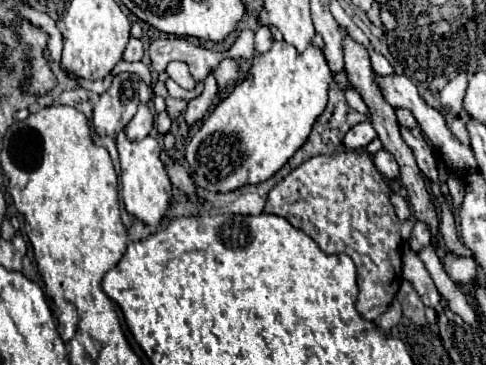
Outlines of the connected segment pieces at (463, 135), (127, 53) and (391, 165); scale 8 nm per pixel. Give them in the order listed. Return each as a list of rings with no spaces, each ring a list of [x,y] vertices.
[[[456,118],[456,120],[450,124],[450,130],[452,130],[452,134],[454,134],[460,142],[468,144],[468,132],[466,132],[466,126],[464,126],[464,120],[462,120],[462,118]]]
[[[130,38],[128,46],[126,46],[126,50],[124,50],[124,60],[126,60],[126,62],[138,62],[138,60],[142,60],[142,56],[144,56],[142,40]]]
[[[378,150],[372,156],[372,162],[374,162],[374,166],[378,168],[380,174],[388,176],[388,180],[394,180],[398,176],[398,164],[396,164],[394,156],[388,150]]]

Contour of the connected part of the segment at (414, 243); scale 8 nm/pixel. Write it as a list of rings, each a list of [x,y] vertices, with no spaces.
[[[416,222],[416,226],[414,226],[414,232],[412,232],[410,240],[408,240],[410,248],[412,248],[414,252],[418,252],[420,248],[428,246],[430,242],[432,242],[432,234],[430,234],[430,228],[428,228],[428,224],[426,224],[426,222]]]

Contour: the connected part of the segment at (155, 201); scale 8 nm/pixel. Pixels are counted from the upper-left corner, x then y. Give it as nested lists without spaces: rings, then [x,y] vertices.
[[[122,130],[116,136],[116,146],[122,164],[120,178],[122,178],[122,198],[126,210],[148,226],[160,226],[160,220],[172,198],[172,186],[164,170],[164,164],[160,160],[160,144],[152,136],[144,138],[142,142],[132,142],[126,138],[126,132]]]

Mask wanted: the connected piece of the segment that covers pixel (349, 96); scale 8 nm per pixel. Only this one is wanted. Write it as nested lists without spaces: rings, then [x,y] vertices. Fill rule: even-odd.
[[[350,87],[345,91],[345,98],[350,108],[362,114],[367,113],[368,108],[366,104],[364,103],[358,92],[354,90],[354,88]]]

